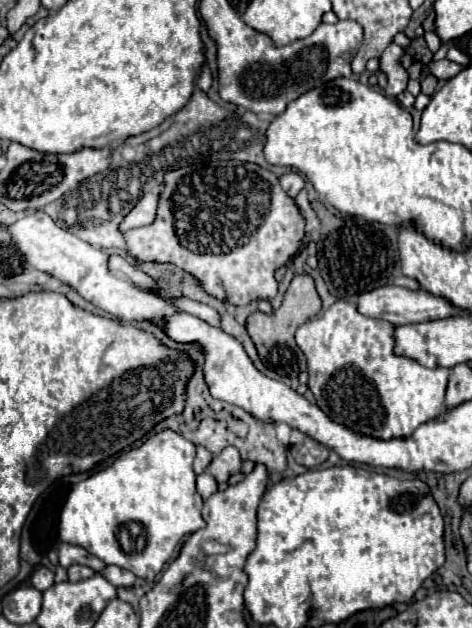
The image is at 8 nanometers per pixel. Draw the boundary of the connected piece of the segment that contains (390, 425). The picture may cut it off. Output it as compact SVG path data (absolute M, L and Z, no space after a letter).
M337 299L332 307L326 309L322 317L314 317L306 321L296 331L296 343L304 351L308 359L308 373L310 381L308 387L314 393L318 407L336 423L346 425L352 431L372 435L378 439L392 439L392 437L408 437L414 429L444 411L444 393L450 369L428 369L420 363L396 357L392 353L392 329L394 325L382 319L370 319L356 311L354 303L346 303L344 299Z

